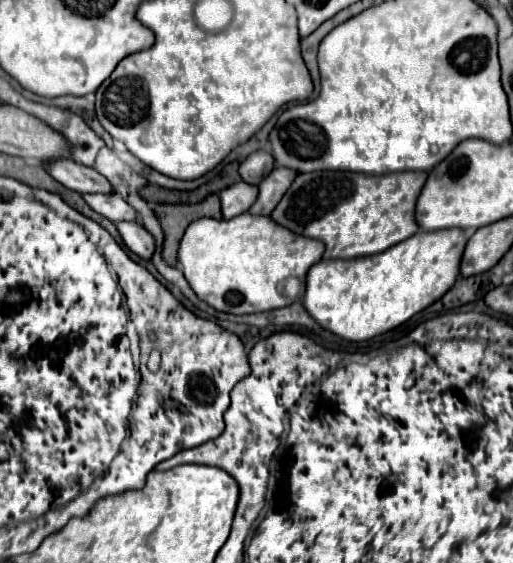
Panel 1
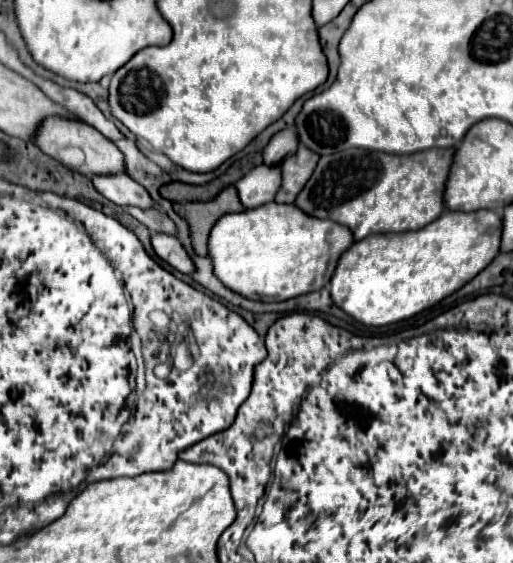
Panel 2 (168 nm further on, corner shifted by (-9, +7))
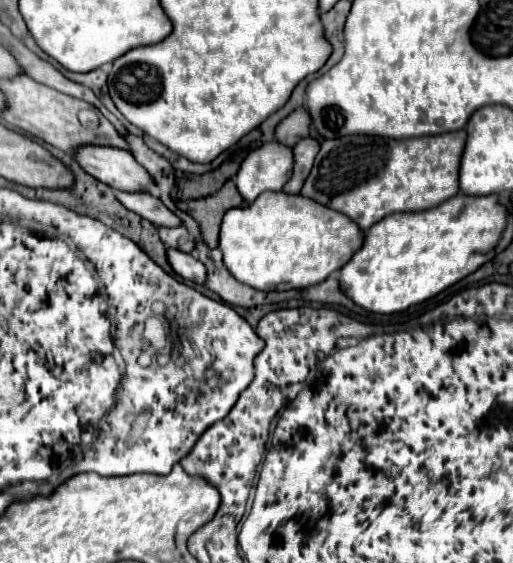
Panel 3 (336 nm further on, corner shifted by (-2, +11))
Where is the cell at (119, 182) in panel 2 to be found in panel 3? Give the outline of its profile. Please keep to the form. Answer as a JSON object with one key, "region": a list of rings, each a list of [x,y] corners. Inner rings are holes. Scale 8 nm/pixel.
{"region":[[[115,191],[115,195],[119,197],[119,201],[135,211],[137,215],[145,217],[147,221],[151,221],[153,225],[159,225],[159,227],[179,227],[183,225],[183,221],[171,213],[159,197],[151,195],[151,193],[123,193],[123,191]]]}

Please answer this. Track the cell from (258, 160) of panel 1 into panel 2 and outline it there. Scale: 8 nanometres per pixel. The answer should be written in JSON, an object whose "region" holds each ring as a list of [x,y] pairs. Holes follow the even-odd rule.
{"region":[[[284,129],[276,133],[270,143],[264,147],[264,165],[280,165],[288,155],[296,153],[298,139],[294,137],[294,129]]]}

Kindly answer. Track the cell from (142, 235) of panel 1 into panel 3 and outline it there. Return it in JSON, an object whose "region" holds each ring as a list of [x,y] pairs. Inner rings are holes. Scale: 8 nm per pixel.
{"region":[[[169,249],[167,255],[169,255],[171,267],[183,279],[199,283],[199,285],[203,285],[207,281],[207,269],[205,269],[205,265],[199,259],[195,259],[193,255],[183,253],[183,251],[175,251],[175,249]]]}

